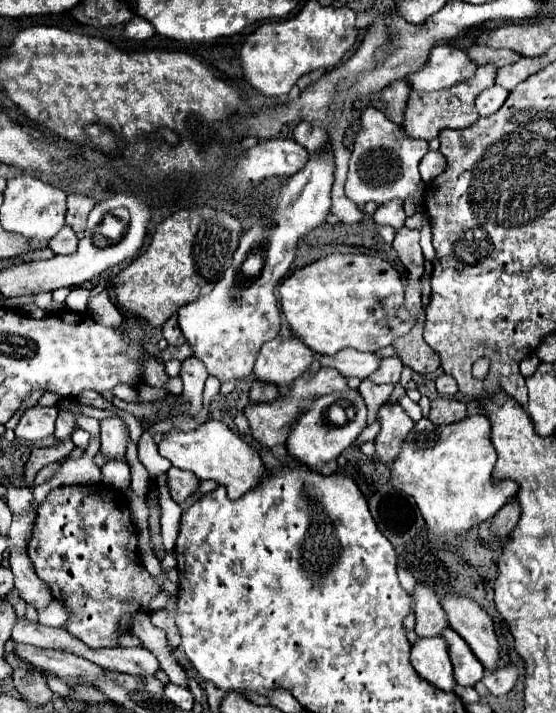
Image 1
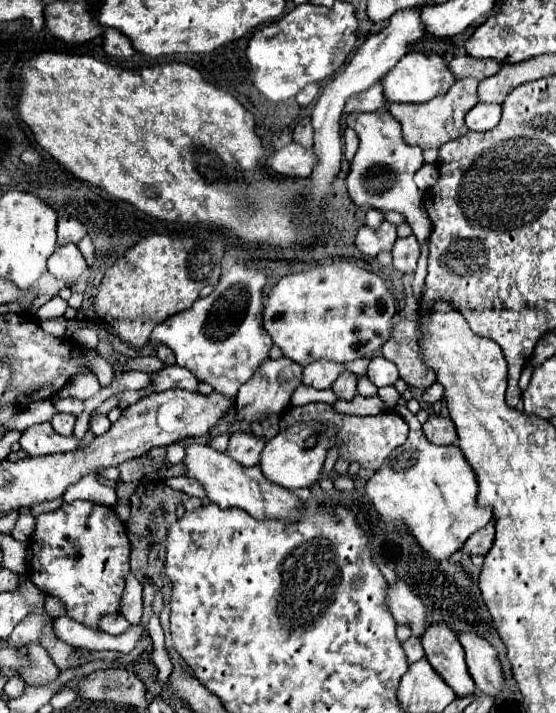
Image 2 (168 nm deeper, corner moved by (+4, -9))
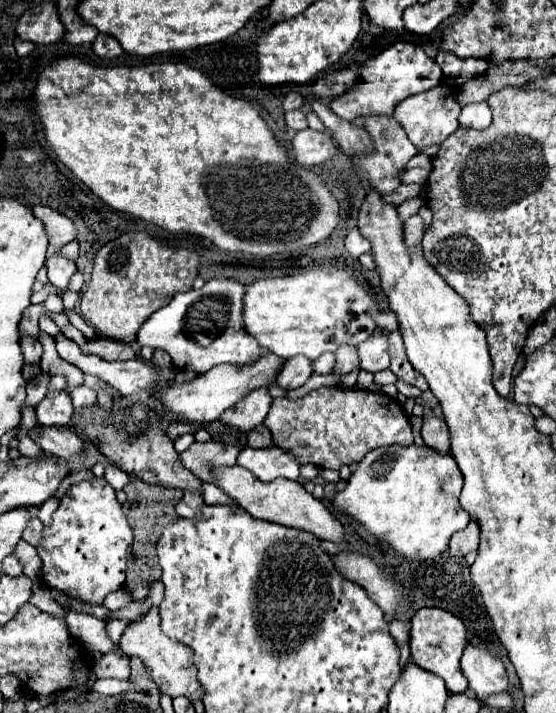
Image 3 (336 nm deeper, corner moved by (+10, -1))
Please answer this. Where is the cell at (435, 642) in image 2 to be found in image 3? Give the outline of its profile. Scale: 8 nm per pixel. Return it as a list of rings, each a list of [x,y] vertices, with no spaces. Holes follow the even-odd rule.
[[[426,607],[426,609],[420,609],[412,617],[410,649],[412,649],[414,663],[420,665],[422,669],[442,677],[448,691],[452,691],[452,693],[464,693],[466,687],[468,687],[468,681],[460,671],[460,657],[462,657],[462,651],[464,651],[466,643],[468,643],[468,637],[466,637],[464,623],[458,617],[454,617],[452,613],[444,611],[444,609]]]

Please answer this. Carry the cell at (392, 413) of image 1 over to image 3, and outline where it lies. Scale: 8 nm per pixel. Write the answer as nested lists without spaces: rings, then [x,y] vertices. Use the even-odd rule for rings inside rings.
[[[320,387],[316,391],[310,391],[308,395],[300,399],[274,399],[270,413],[264,419],[264,425],[270,429],[272,439],[278,447],[284,451],[290,451],[298,457],[302,465],[312,463],[316,467],[328,467],[328,469],[340,469],[340,465],[352,465],[364,459],[364,455],[376,447],[384,445],[410,445],[412,443],[412,429],[410,421],[402,409],[402,405],[380,393],[362,391],[362,389],[344,389],[344,387]]]

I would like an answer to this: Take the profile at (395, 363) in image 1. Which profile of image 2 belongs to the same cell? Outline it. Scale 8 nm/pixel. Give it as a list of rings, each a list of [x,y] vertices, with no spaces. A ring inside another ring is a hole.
[[[382,355],[370,359],[368,365],[368,379],[376,385],[376,387],[386,387],[386,385],[394,385],[398,379],[398,369],[392,365],[392,361],[384,359]]]

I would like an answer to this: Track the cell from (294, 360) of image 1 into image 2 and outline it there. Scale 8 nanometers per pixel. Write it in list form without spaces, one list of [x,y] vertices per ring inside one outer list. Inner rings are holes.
[[[280,357],[280,359],[266,359],[258,373],[240,387],[238,395],[236,395],[236,413],[240,419],[248,421],[248,423],[254,423],[254,421],[260,421],[268,415],[274,415],[274,413],[282,413],[288,405],[290,405],[290,397],[294,393],[294,389],[302,383],[302,367],[286,357]]]

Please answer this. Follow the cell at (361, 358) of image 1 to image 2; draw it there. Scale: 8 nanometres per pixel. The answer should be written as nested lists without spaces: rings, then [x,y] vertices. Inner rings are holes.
[[[316,361],[302,369],[302,383],[314,389],[330,389],[336,377],[344,371],[340,363],[334,361]]]

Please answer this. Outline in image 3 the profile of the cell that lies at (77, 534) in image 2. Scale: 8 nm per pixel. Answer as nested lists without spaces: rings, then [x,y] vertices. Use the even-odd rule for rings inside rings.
[[[92,479],[72,485],[60,499],[60,507],[52,515],[52,523],[44,527],[42,541],[36,551],[42,559],[40,581],[58,589],[68,597],[84,603],[102,605],[104,597],[124,585],[126,553],[132,543],[132,529],[116,501],[114,489],[106,479]]]

